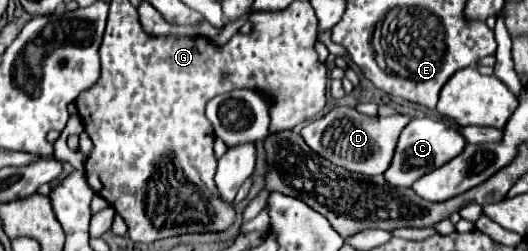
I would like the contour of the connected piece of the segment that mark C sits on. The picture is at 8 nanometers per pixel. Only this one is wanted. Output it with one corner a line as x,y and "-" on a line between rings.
432,119
410,121
398,139
394,159
392,159
390,167
386,169
384,177
390,185
412,187
412,183
418,181
422,175
426,175
426,173
434,171
436,167
442,167
444,163
454,159
464,149
464,145
466,145
466,139
458,131
446,127
440,121
432,121

